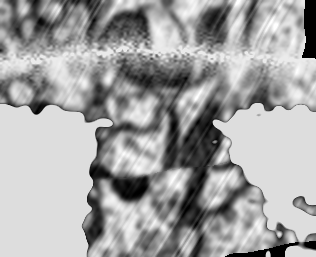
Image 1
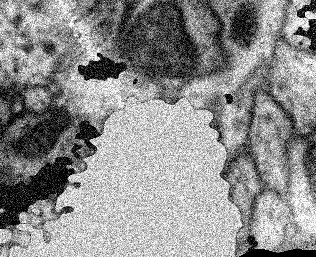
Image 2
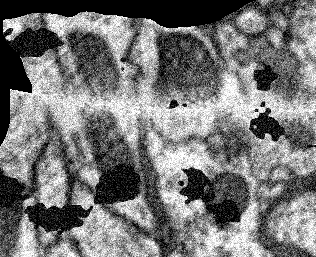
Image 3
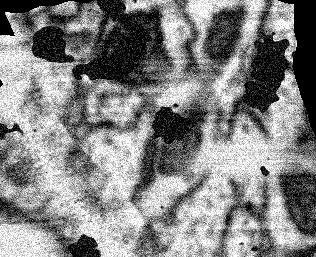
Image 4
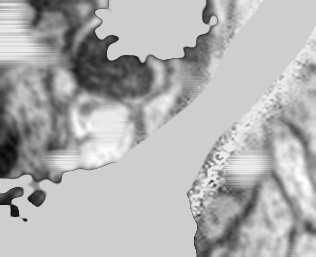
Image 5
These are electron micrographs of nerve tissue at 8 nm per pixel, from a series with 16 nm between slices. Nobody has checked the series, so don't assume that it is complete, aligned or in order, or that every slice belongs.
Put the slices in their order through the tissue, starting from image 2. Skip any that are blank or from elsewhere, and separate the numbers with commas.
2, 1, 4, 5, 3

